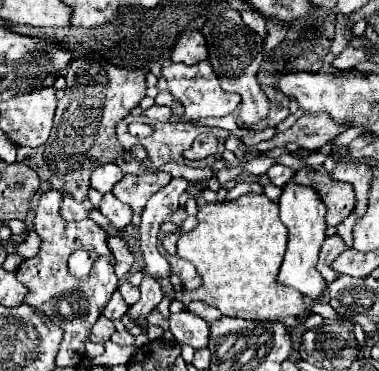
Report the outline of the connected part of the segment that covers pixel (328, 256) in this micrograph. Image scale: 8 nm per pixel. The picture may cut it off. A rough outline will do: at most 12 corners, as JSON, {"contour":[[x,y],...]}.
{"contour":[[329,236],[319,254],[317,270],[331,284],[339,274],[331,262],[345,250],[341,236]]}

